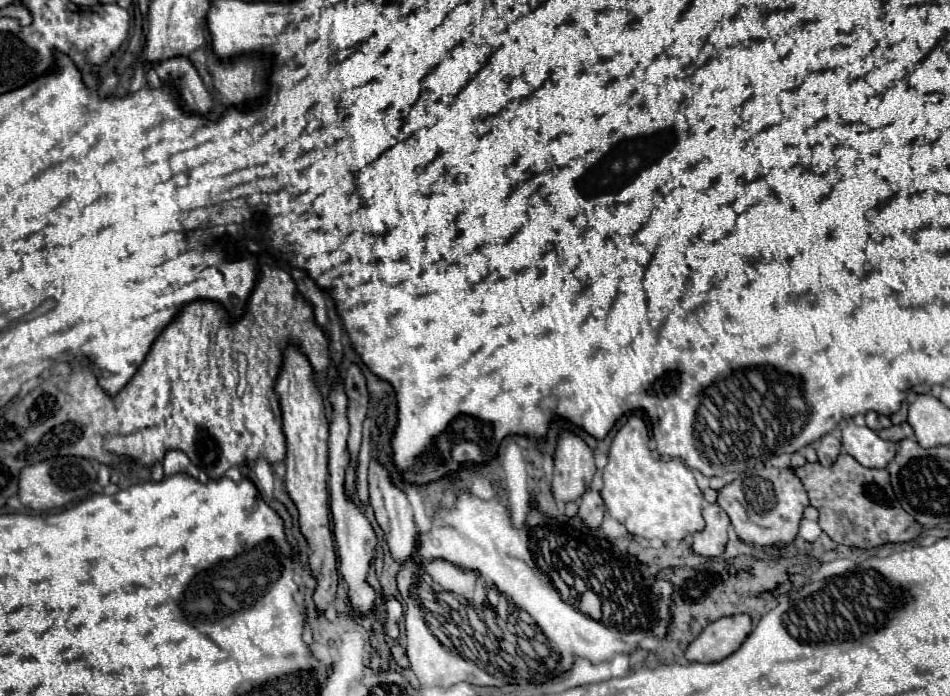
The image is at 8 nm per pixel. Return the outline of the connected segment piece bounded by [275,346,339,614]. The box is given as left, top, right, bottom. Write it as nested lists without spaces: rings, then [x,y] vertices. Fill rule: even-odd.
[[[293,346],[285,350],[283,372],[277,378],[275,386],[281,410],[283,410],[283,432],[287,438],[287,494],[299,510],[299,530],[309,544],[309,570],[317,580],[313,602],[321,614],[331,606],[337,594],[337,556],[335,544],[329,528],[329,510],[327,510],[327,460],[329,460],[329,424],[323,412],[323,398],[319,394],[313,370],[307,358]]]

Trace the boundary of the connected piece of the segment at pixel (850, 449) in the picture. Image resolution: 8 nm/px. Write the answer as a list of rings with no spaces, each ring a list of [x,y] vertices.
[[[851,420],[843,426],[843,448],[865,468],[887,468],[895,456],[895,444],[881,440],[871,428],[857,426]]]

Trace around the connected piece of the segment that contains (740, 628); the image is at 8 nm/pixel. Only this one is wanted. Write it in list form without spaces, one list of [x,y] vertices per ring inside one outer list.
[[[745,614],[725,616],[711,622],[685,650],[689,662],[719,662],[733,654],[751,632],[751,618]]]

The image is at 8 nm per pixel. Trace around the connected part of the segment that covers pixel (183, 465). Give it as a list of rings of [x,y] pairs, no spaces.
[[[171,450],[165,460],[163,460],[163,468],[165,468],[165,476],[173,476],[173,474],[189,474],[193,478],[199,478],[199,470],[197,466],[191,464],[191,460],[179,452],[179,450]]]

